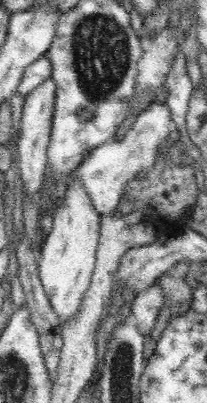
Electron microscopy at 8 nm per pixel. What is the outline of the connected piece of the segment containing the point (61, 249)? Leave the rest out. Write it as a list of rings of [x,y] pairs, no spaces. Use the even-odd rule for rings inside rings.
[[[67,177],[66,180],[68,188],[65,199],[57,213],[53,215],[52,230],[49,231],[39,251],[40,262],[38,263],[40,281],[61,325],[65,320],[75,318],[79,312],[81,300],[92,280],[101,231],[101,215],[95,213],[83,185],[74,178]]]

